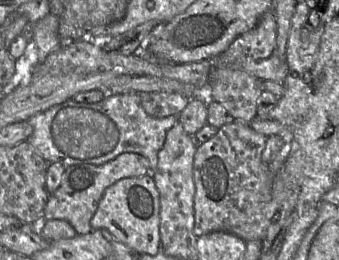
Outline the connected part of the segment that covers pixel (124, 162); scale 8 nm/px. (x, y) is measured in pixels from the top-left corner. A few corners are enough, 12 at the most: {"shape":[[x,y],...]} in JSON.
{"shape":[[123,153],[102,165],[65,168],[42,221],[65,220],[77,235],[105,190],[149,174],[149,161]]}

